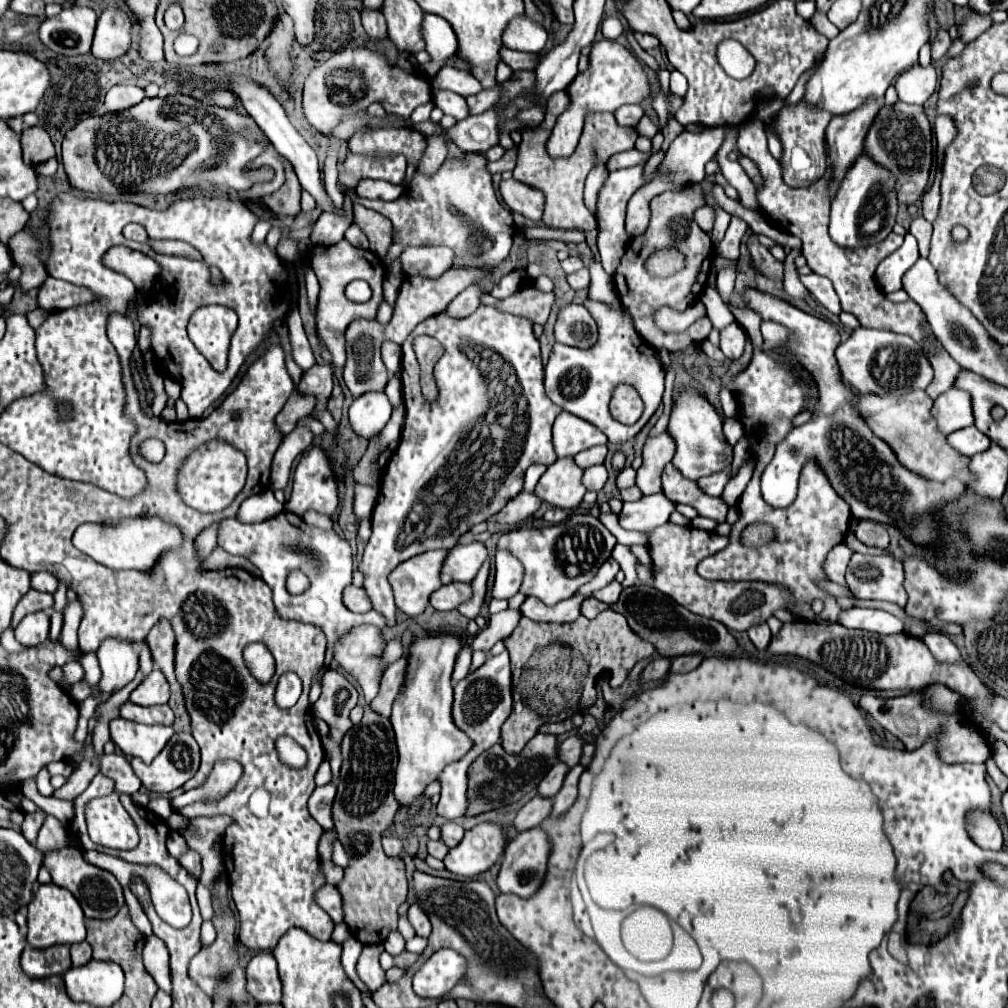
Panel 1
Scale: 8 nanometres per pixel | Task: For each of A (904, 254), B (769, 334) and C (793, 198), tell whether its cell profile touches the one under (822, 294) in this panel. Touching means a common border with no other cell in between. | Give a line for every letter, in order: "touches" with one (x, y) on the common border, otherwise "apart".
A: apart
B: apart
C: touches (832, 287)

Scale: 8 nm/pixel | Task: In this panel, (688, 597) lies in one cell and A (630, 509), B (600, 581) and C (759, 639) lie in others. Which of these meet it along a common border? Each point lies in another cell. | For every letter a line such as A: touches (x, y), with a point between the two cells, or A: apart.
A: touches (657, 527)
B: apart
C: touches (755, 625)

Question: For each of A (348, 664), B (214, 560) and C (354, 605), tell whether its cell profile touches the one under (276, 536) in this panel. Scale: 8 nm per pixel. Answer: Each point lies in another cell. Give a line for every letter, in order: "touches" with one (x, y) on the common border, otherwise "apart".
A: touches (348, 631)
B: touches (242, 557)
C: touches (347, 607)

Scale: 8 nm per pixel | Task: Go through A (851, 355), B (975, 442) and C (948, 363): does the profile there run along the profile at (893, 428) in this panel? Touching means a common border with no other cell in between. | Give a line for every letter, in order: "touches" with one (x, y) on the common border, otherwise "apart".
A: touches (889, 394)
B: touches (956, 449)
C: touches (929, 395)

